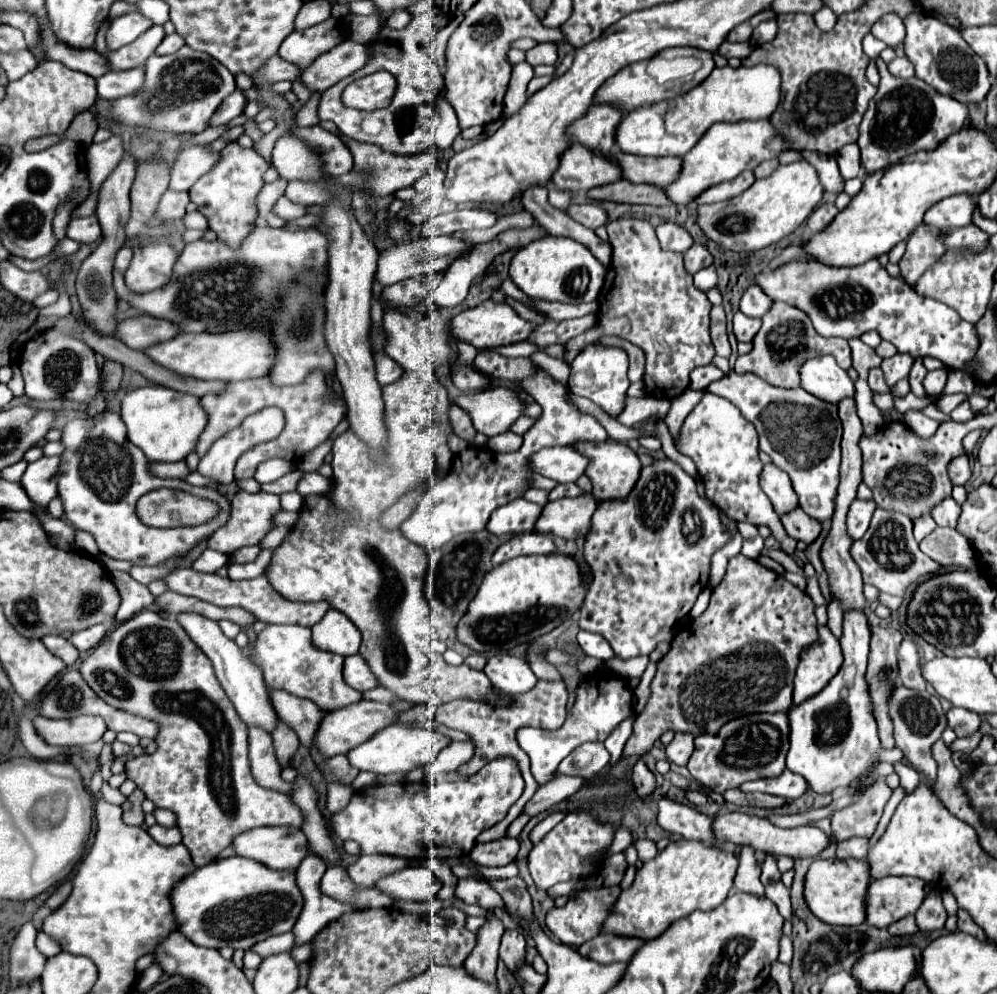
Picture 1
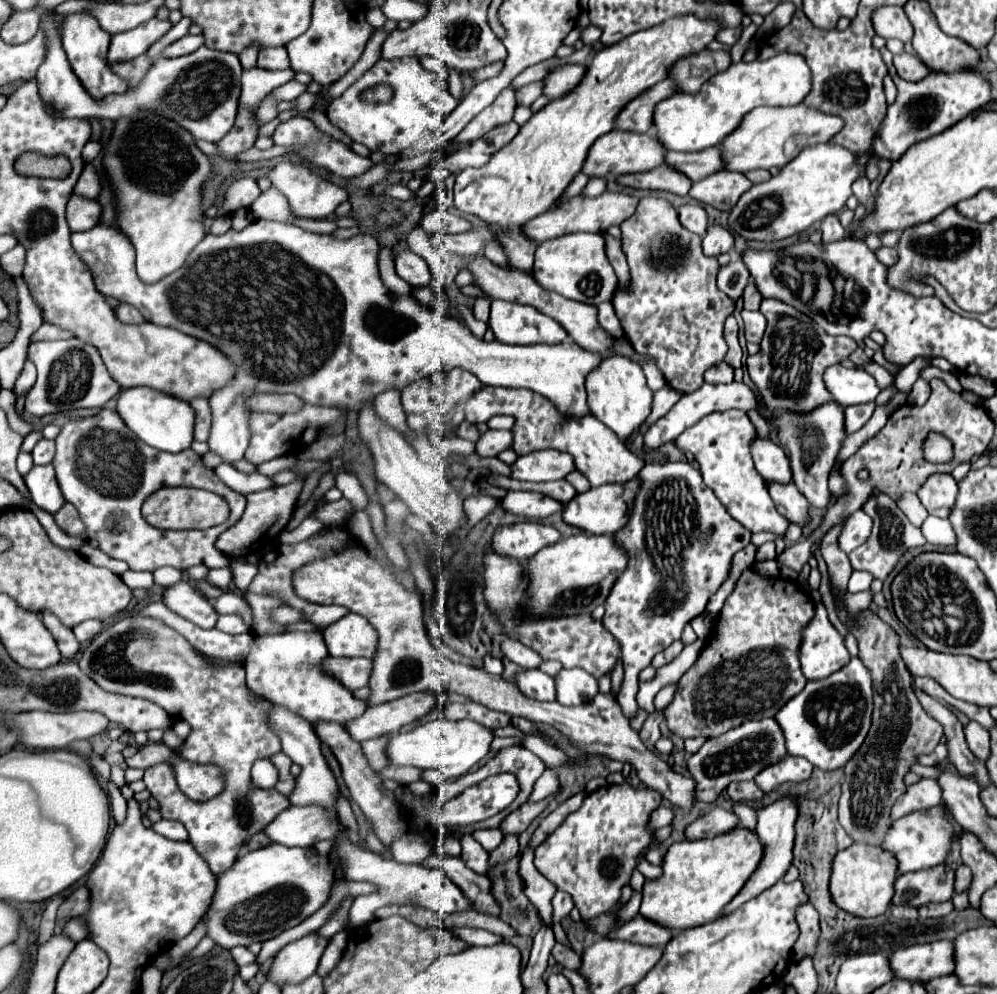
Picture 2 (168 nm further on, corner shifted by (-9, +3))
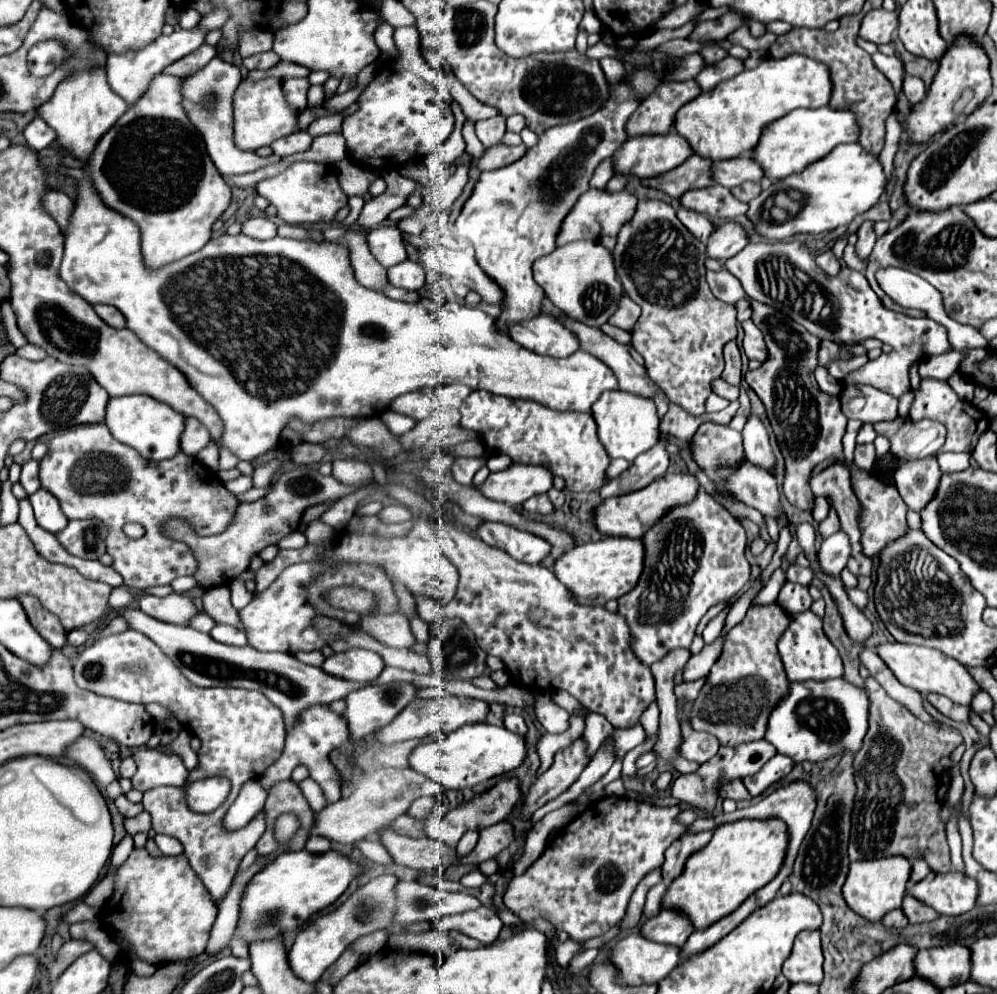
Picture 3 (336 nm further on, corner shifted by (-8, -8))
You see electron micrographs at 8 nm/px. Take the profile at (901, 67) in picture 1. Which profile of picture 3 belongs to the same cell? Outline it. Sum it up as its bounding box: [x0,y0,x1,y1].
[903,75,925,105]

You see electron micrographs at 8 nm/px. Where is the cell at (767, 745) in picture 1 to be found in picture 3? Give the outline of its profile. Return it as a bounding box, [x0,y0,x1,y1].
[671,739,777,813]

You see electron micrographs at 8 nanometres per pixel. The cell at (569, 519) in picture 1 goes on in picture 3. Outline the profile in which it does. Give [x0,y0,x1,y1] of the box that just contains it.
[595,473,699,537]

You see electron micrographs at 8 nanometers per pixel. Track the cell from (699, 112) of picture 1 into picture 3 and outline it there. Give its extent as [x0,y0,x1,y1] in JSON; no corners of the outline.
[675,53,831,161]

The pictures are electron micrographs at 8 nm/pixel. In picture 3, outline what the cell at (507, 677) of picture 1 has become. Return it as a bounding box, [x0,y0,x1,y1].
[535,693,569,733]

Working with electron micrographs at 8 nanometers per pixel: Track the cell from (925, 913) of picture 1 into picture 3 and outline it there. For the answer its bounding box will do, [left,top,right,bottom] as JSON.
[901,895,939,923]

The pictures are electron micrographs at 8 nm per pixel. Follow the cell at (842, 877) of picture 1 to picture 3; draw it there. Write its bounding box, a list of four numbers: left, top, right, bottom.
[843,855,911,921]

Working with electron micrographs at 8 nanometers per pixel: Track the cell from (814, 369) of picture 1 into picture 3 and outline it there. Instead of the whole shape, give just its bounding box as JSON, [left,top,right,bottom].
[839,385,897,423]

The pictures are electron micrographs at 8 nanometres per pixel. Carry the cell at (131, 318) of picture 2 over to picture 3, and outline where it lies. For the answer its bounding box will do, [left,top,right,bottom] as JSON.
[93,305,125,329]

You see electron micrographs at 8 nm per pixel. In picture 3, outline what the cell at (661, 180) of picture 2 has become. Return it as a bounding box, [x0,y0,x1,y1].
[643,155,713,199]

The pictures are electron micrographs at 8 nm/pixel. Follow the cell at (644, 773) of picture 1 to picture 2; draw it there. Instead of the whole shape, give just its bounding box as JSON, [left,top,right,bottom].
[534,784,662,920]

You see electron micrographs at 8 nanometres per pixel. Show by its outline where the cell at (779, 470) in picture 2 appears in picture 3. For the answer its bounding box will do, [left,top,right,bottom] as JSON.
[743,415,775,469]

